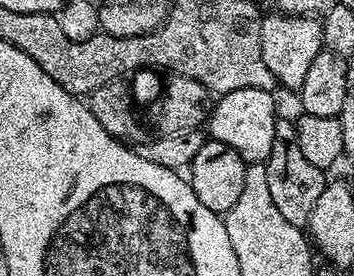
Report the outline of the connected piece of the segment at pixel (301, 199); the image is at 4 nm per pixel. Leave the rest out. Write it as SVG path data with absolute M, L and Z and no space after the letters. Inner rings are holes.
M276 119L273 130L273 150L269 150L265 161L267 177L269 178L269 194L273 194L273 202L277 211L285 217L285 222L293 222L293 226L306 229L311 223L313 206L317 206L317 198L321 198L321 190L329 180L324 169L313 166L313 162L305 159L301 146L297 143L295 120Z

